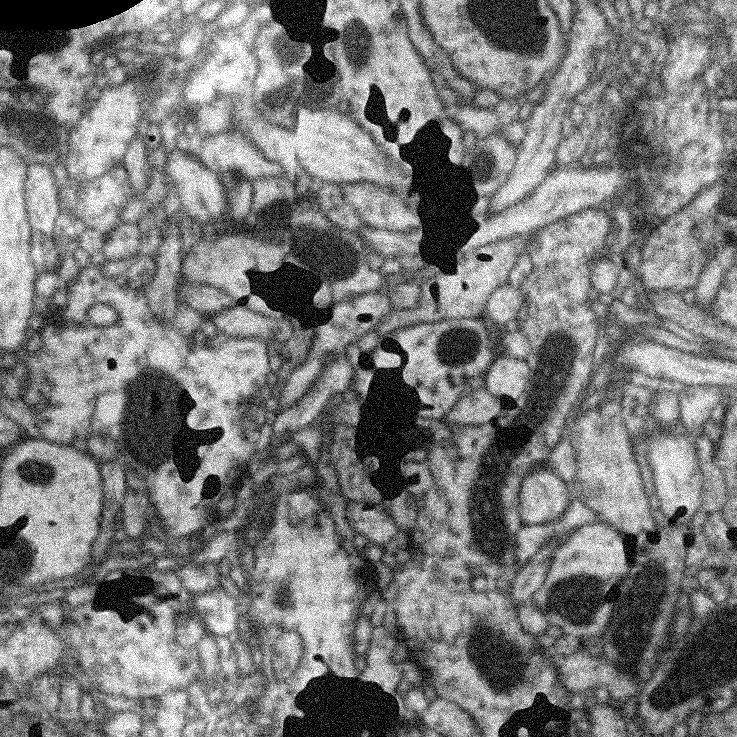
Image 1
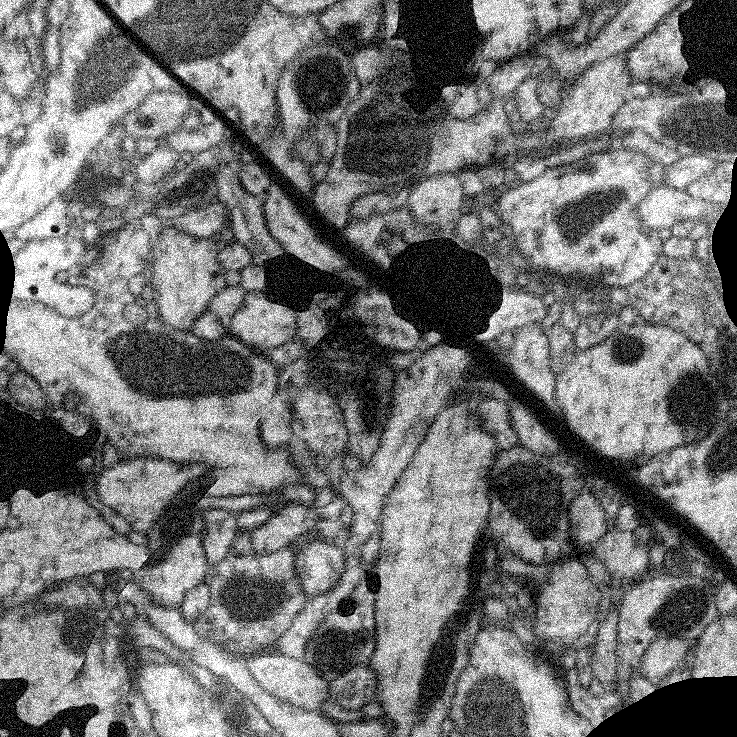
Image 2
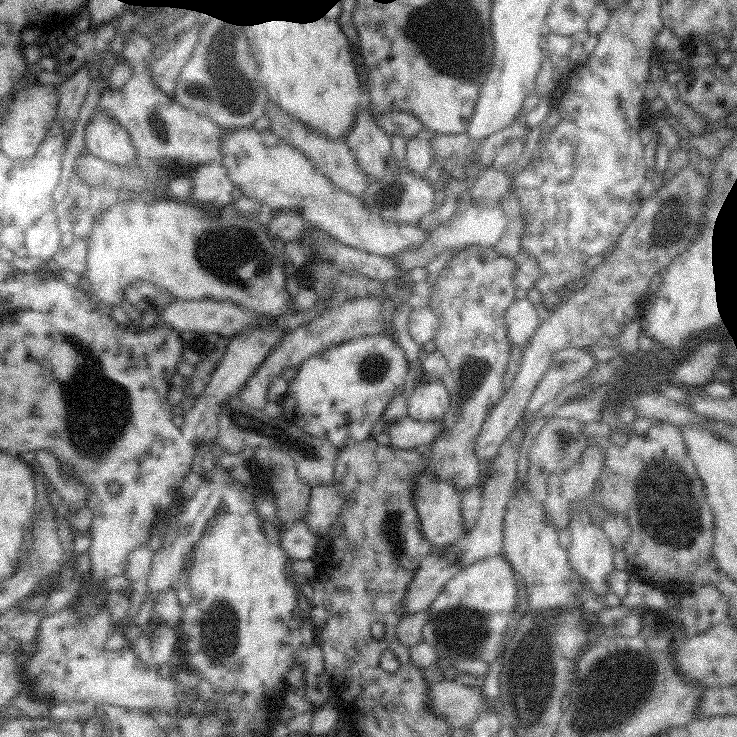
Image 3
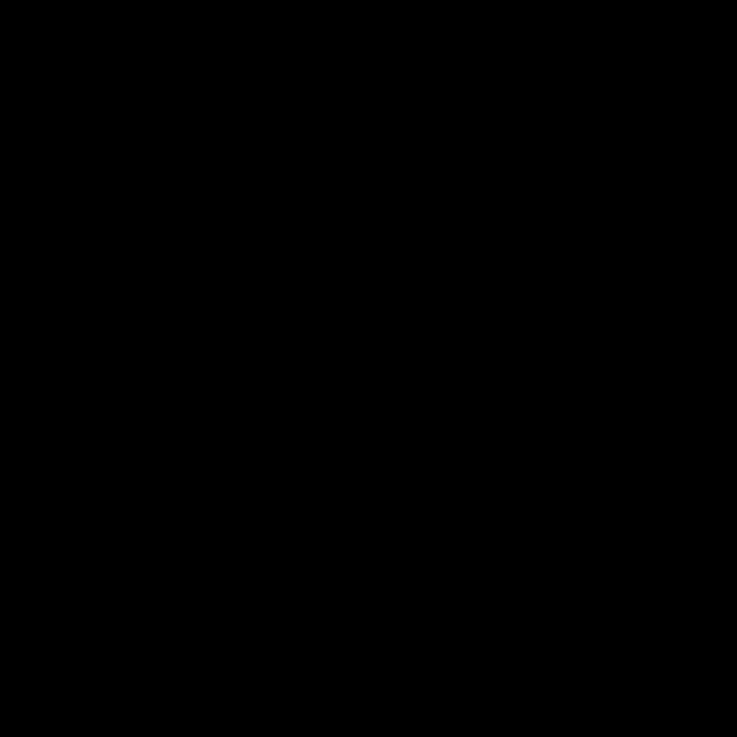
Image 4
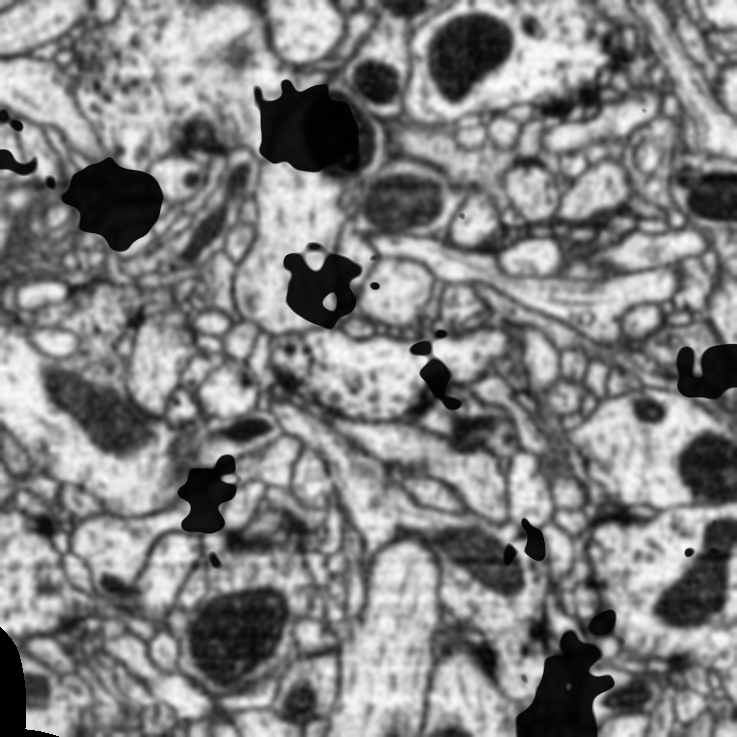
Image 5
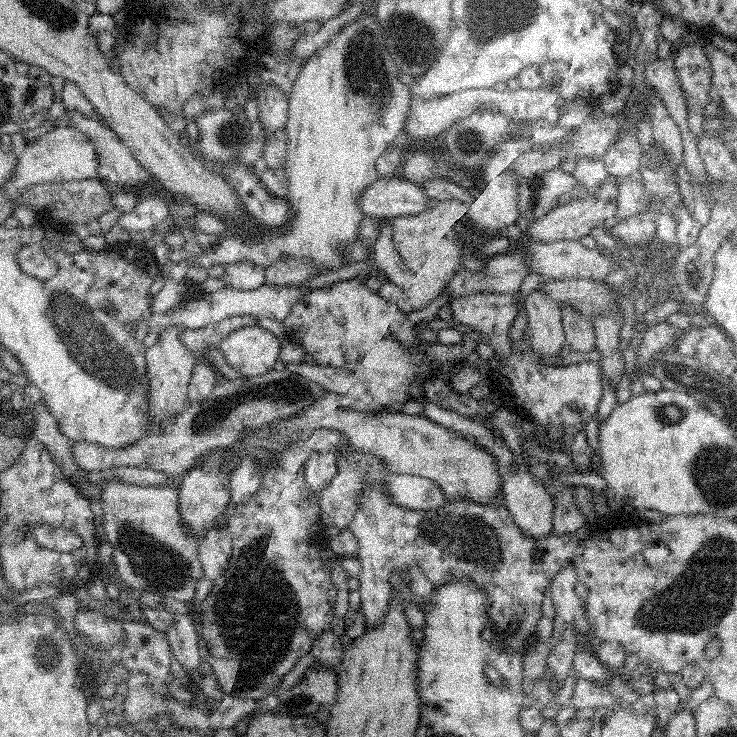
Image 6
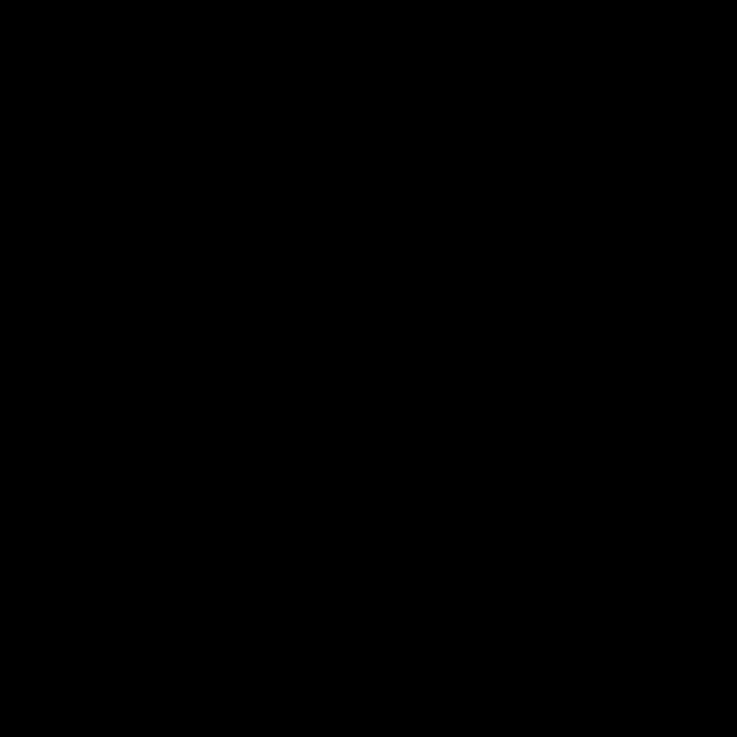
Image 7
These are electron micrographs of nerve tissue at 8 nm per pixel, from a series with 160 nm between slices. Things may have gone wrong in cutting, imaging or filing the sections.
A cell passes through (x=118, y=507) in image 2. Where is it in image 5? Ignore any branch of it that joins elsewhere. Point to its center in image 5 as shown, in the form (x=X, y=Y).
(x=115, y=550)

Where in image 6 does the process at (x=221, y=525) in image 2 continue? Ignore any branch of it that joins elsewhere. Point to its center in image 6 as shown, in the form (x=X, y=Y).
(x=214, y=550)

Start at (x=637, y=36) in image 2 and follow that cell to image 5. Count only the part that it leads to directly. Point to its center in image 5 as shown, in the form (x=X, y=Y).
(x=637, y=107)

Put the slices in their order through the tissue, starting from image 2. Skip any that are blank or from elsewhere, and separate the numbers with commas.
2, 5, 6, 1, 3

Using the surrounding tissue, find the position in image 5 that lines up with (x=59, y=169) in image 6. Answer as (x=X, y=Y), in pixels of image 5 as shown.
(x=30, y=211)

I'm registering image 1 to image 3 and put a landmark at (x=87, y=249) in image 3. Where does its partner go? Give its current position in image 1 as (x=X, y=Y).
(x=161, y=261)

